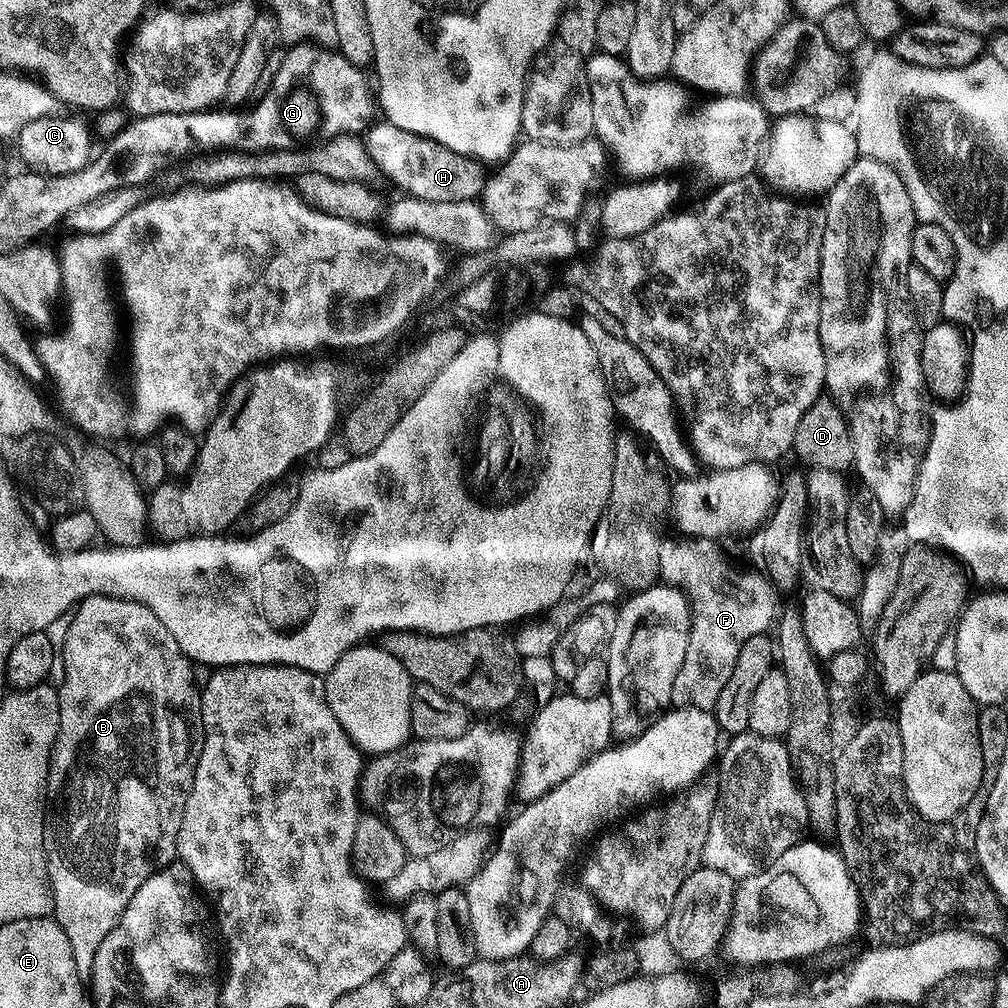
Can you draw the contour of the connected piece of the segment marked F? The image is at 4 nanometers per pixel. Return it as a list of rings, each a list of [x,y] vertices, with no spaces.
[[[679,538],[680,540],[661,539],[658,562],[660,563],[660,580],[663,583],[680,589],[688,597],[692,629],[688,631],[686,658],[682,658],[682,666],[678,670],[678,678],[674,678],[672,704],[681,708],[715,709],[718,694],[722,694],[722,686],[726,686],[726,678],[730,678],[730,670],[734,670],[734,662],[738,662],[738,650],[742,650],[742,642],[746,638],[765,635],[769,631],[772,619],[776,616],[777,593],[759,571],[731,572],[732,564],[728,556],[719,548],[712,538]]]

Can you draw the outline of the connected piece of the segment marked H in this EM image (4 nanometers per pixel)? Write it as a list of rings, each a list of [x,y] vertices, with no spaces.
[[[385,122],[375,124],[371,125],[370,133],[372,132],[377,144],[373,143],[369,147],[368,153],[381,173],[387,170],[388,164],[384,164],[384,160],[380,160],[380,156],[388,156],[388,160],[392,160],[392,156],[396,156],[396,160],[400,160],[400,156],[408,156],[408,160],[412,160],[412,164],[408,164],[408,168],[412,168],[412,176],[416,176],[416,180],[420,180],[420,188],[410,189],[407,195],[428,200],[431,203],[458,202],[479,197],[478,194],[481,195],[484,192],[485,165],[475,156],[463,156],[438,142],[428,140],[425,136],[419,136],[410,130],[402,130],[392,124]]]

